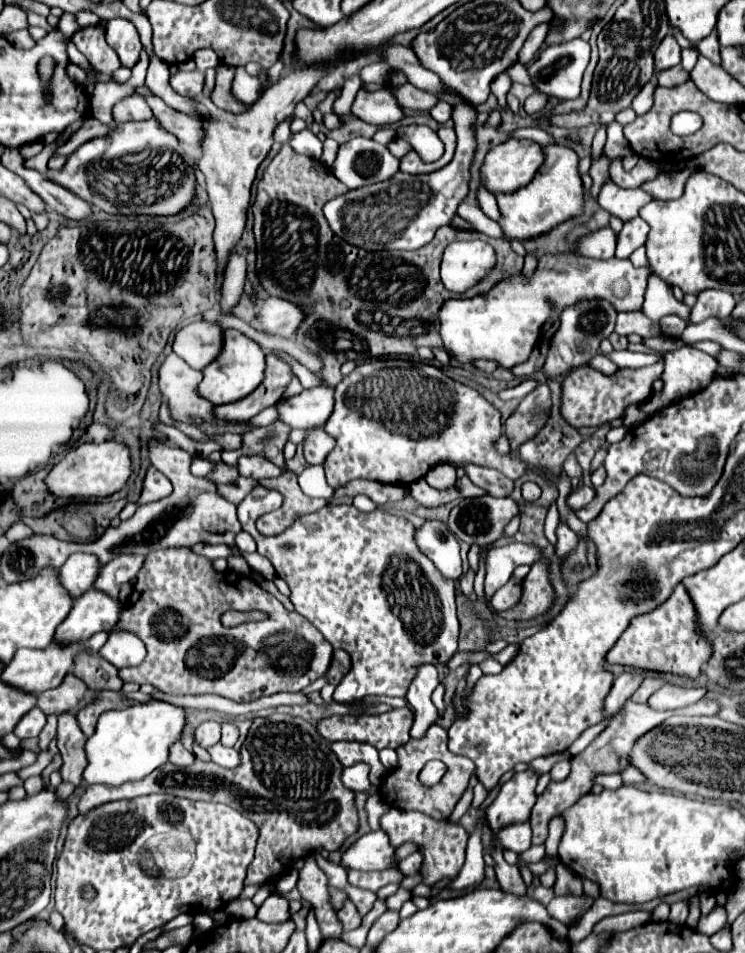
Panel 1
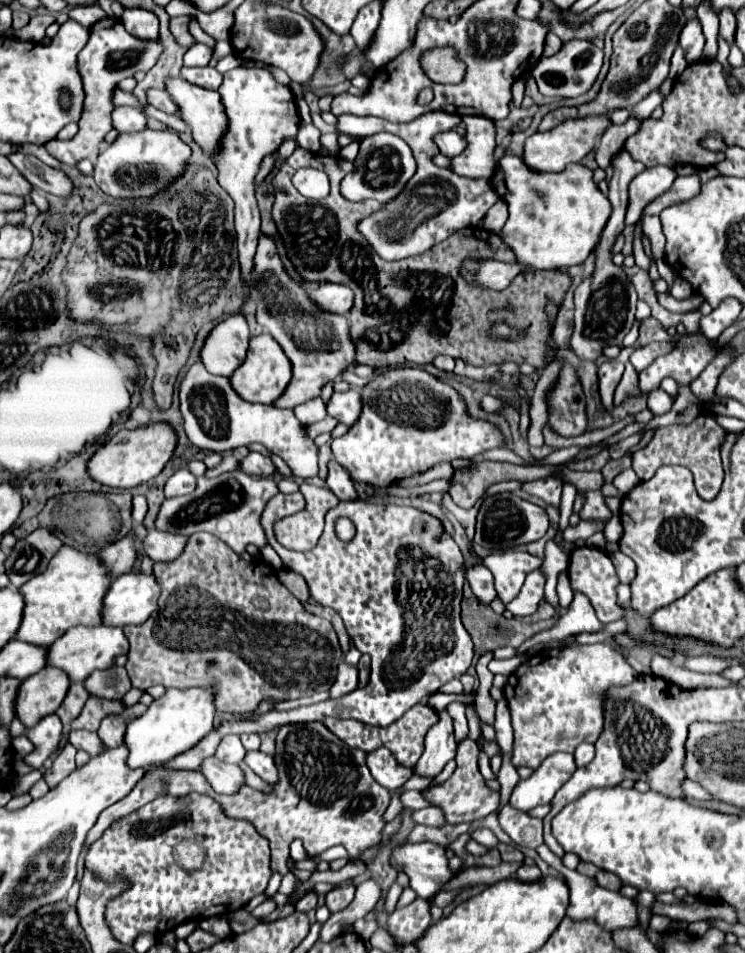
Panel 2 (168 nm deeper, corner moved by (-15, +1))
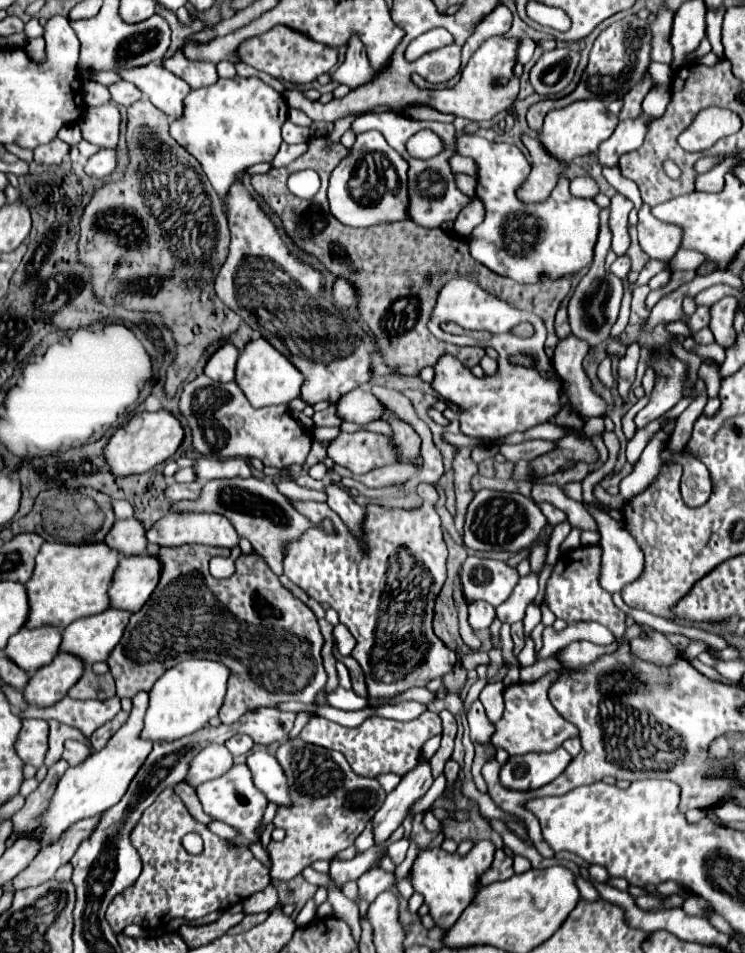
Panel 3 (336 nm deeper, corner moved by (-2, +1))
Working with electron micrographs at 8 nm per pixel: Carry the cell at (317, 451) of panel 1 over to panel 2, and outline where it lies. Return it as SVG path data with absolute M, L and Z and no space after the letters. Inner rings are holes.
M335 460L329 462L327 486L333 490L333 494L335 494L341 502L357 500L357 490L355 490L355 484L353 484L351 476L349 476L347 470L345 470L343 466L339 466Z

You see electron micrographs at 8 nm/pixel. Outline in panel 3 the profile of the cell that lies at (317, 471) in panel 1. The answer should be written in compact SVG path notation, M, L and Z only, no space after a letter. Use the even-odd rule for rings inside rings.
M200 374L182 386L180 416L192 432L192 446L204 456L214 458L258 458L264 466L284 468L290 464L304 464L310 452L312 436L292 418L286 406L254 408L236 382L214 382Z

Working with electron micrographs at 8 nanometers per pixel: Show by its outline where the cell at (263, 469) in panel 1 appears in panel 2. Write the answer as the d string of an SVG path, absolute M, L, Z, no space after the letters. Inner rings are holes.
M251 452L247 458L239 460L239 468L249 476L263 476L263 478L267 478L275 472L273 462L265 456L261 456L259 452Z

